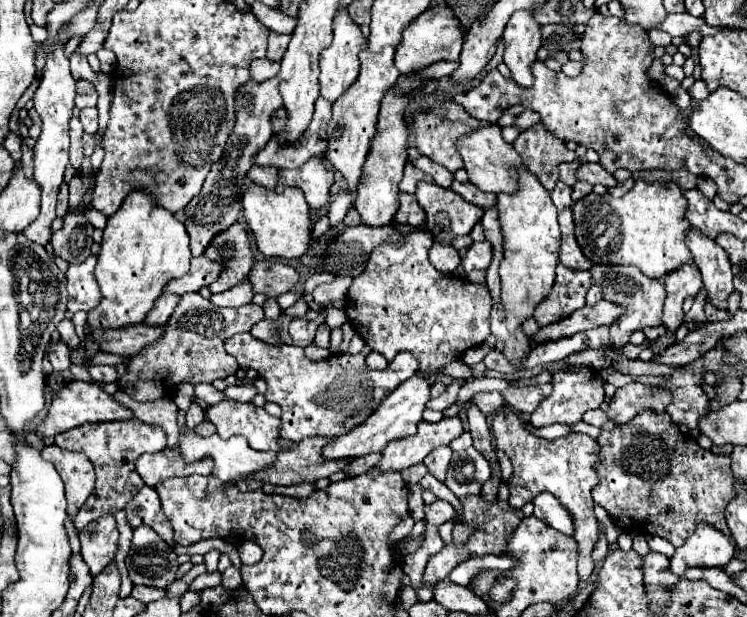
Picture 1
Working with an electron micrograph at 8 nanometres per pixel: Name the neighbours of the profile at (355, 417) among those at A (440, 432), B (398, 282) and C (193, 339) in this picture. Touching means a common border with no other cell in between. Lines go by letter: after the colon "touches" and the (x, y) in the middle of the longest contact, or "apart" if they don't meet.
A: apart
B: touches (411, 354)
C: touches (228, 352)

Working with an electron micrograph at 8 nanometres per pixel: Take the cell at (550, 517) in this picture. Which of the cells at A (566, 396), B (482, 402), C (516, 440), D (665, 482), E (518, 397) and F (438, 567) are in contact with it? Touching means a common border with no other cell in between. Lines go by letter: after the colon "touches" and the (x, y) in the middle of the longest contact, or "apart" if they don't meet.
A: apart
B: apart
C: touches (561, 504)
D: apart
E: apart
F: apart

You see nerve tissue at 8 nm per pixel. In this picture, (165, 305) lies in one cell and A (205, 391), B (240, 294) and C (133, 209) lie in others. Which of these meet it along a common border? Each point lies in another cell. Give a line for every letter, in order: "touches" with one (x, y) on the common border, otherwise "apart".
A: apart
B: apart
C: touches (152, 307)

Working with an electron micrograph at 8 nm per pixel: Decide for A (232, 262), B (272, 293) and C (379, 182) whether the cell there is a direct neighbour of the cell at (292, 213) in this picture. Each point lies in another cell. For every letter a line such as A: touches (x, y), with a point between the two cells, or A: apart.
A: touches (253, 240)
B: touches (275, 258)
C: apart

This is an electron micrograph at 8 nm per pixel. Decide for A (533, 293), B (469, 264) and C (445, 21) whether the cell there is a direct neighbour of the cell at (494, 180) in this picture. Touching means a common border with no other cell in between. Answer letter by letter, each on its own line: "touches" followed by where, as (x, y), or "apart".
A: touches (516, 183)
B: apart
C: apart

